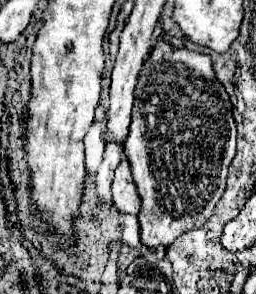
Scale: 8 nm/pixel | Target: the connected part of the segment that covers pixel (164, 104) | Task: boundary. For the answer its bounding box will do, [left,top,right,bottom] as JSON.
[125,36,237,248]

